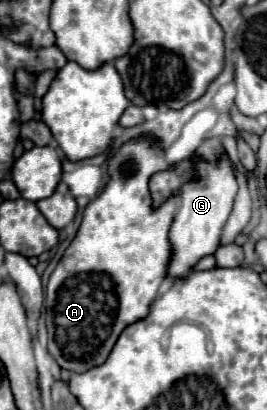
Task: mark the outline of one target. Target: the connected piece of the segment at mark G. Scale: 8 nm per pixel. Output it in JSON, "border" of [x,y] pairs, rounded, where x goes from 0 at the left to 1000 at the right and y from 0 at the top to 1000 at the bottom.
{"border":[[[846,378],[816,398],[734,393],[734,412],[749,422],[749,437],[712,441],[682,456],[674,505],[652,520],[652,539],[644,539],[637,573],[629,573],[644,607],[637,607],[637,637],[629,637],[622,671],[644,680],[704,676],[727,646],[757,627],[809,617],[809,607],[824,602],[831,554],[869,515],[869,495],[891,471],[891,446],[869,417],[869,398]]]}

